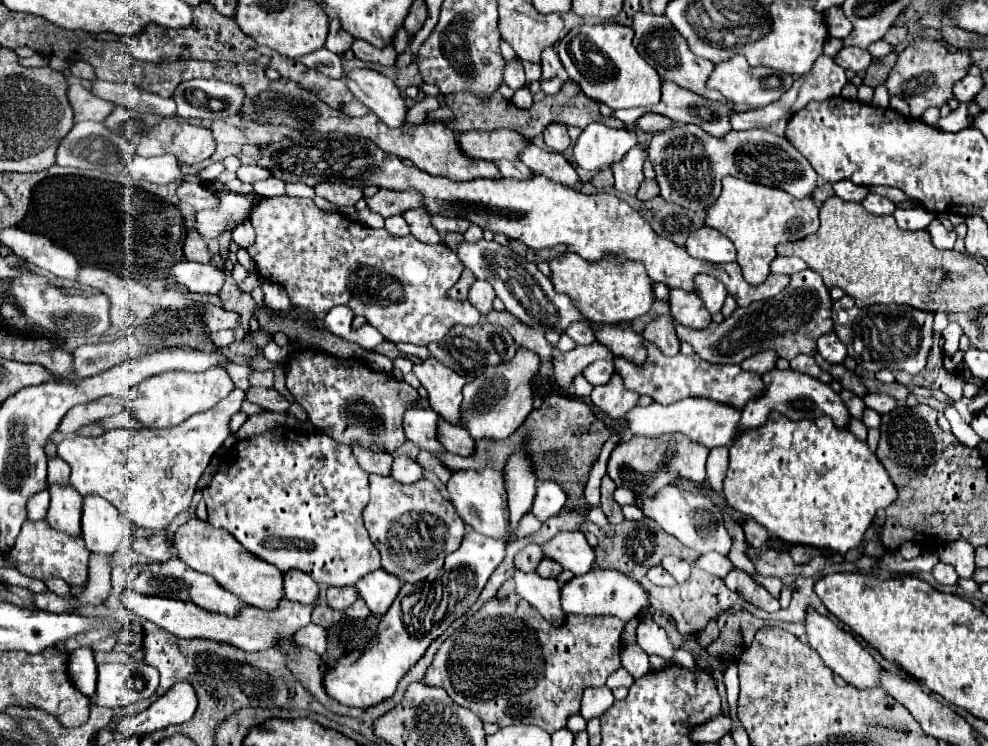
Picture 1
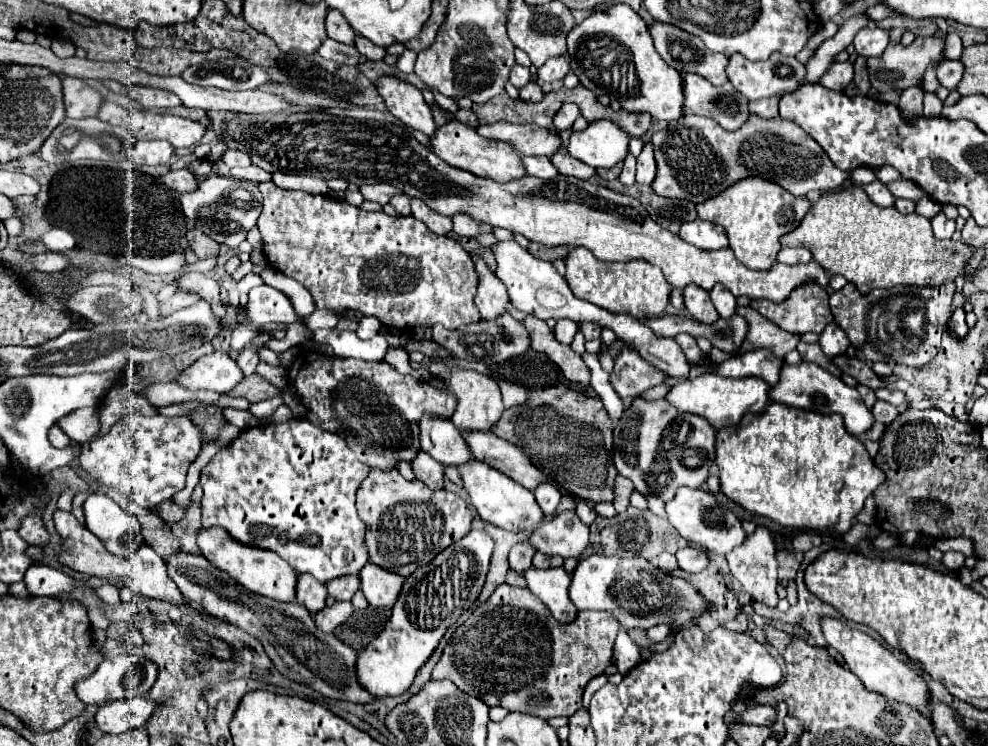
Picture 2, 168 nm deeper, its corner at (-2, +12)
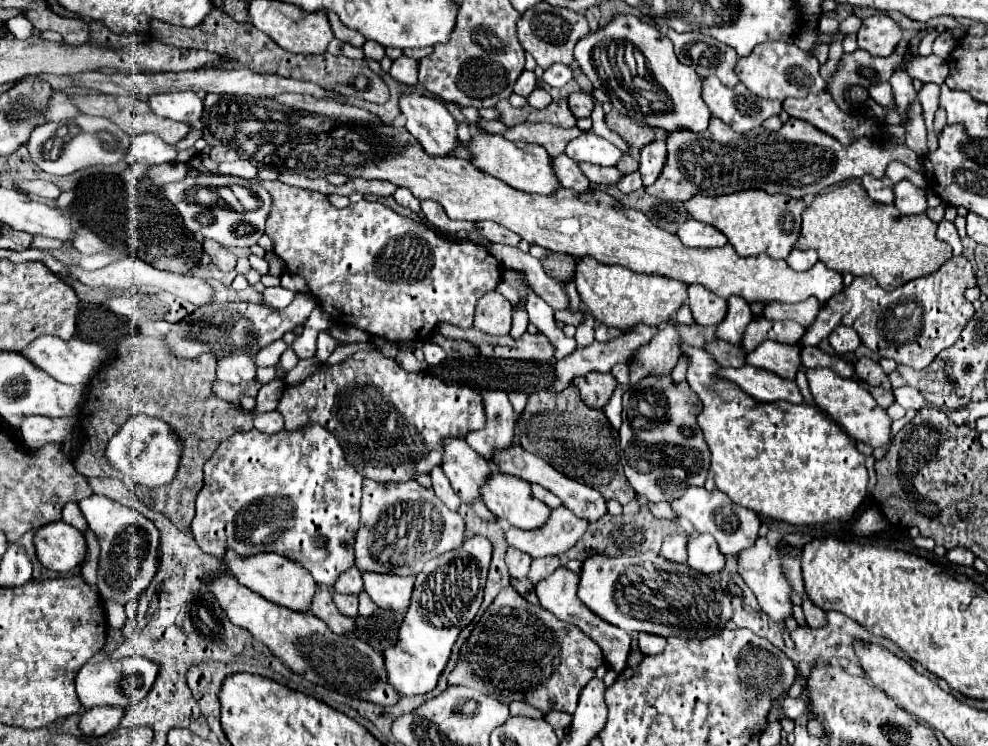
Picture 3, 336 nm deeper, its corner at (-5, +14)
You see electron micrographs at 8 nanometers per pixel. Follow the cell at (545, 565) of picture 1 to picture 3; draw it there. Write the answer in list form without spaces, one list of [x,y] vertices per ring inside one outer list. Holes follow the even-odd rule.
[[[556,555],[542,557],[542,559],[534,559],[532,561],[532,567],[530,567],[530,573],[528,573],[528,579],[532,583],[538,583],[540,579],[552,575],[558,567],[560,567],[560,557],[556,557]]]

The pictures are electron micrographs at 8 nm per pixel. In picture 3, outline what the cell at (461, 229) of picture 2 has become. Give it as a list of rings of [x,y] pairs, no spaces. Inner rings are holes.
[[[478,221],[478,223],[474,223],[474,229],[476,229],[482,237],[486,237],[486,241],[490,241],[490,243],[518,245],[518,241],[520,241],[520,237],[518,237],[514,231],[502,227],[502,225],[494,223],[494,221]]]

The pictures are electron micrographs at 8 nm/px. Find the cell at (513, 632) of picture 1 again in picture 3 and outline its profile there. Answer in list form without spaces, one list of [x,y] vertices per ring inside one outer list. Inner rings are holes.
[[[506,587],[484,611],[460,647],[458,663],[448,675],[448,683],[464,687],[478,687],[482,683],[486,695],[506,705],[526,701],[544,713],[574,713],[578,693],[602,663],[602,649],[578,627],[556,619],[540,605],[532,605],[514,587]]]

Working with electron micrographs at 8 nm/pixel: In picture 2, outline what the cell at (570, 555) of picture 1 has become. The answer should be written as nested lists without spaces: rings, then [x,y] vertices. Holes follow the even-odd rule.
[[[573,511],[557,513],[551,521],[541,523],[527,539],[543,555],[579,557],[589,543],[589,527]]]

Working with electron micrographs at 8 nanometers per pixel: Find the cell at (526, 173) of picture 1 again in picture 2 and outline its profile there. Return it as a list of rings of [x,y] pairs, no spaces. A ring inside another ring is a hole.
[[[523,157],[523,165],[527,167],[529,175],[539,179],[555,179],[559,175],[549,157]]]

